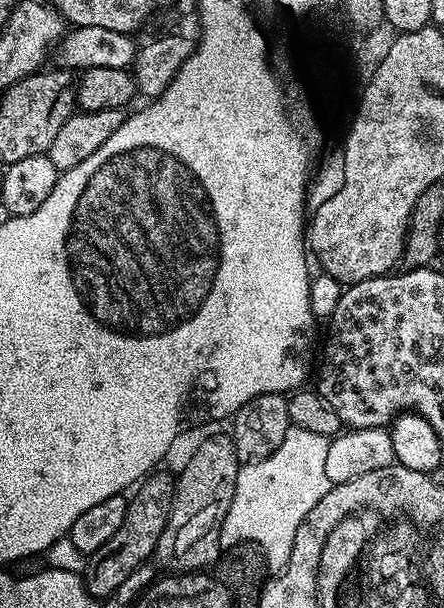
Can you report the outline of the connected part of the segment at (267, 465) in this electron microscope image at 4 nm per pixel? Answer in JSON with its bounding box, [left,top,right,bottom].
[222,427,331,572]

